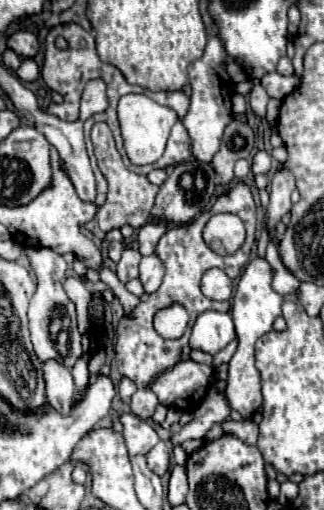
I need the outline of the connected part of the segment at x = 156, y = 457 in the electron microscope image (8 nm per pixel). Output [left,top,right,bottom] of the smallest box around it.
[147,442,169,474]

